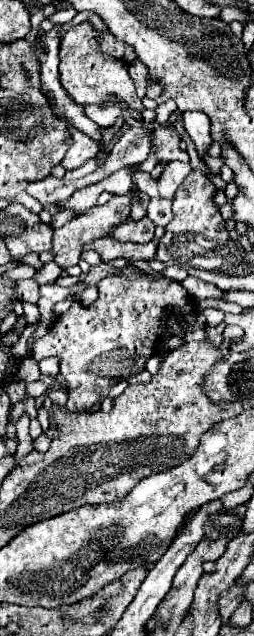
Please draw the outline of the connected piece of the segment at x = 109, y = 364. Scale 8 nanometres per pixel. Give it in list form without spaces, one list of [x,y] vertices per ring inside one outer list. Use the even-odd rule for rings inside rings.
[[[143,273],[135,281],[123,281],[117,285],[117,275],[105,277],[99,281],[99,297],[95,303],[85,307],[79,301],[73,301],[71,309],[53,323],[51,331],[45,337],[33,341],[31,357],[35,361],[41,361],[43,357],[49,355],[57,355],[61,359],[59,375],[65,379],[67,385],[67,395],[69,395],[67,411],[97,411],[101,399],[107,397],[109,385],[129,379],[131,375],[135,375],[145,367],[145,361],[157,351],[159,315],[163,307],[171,307],[175,315],[187,317],[193,313],[193,299],[183,289],[183,285],[173,279],[153,279],[149,273]]]

